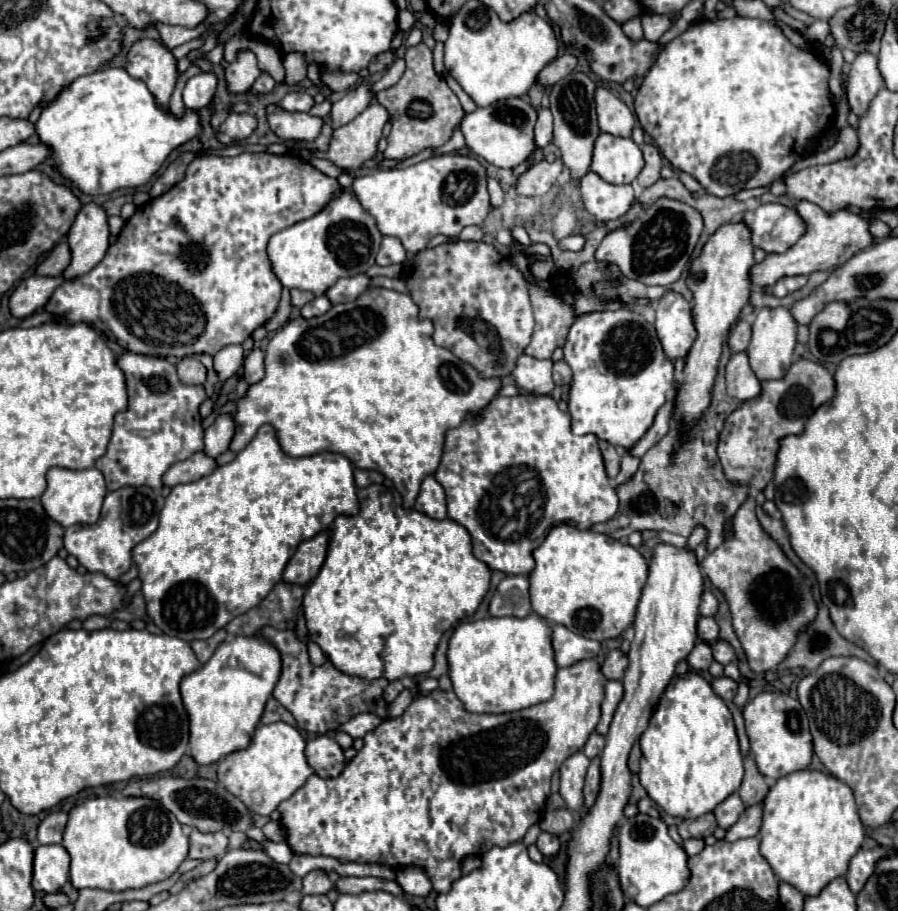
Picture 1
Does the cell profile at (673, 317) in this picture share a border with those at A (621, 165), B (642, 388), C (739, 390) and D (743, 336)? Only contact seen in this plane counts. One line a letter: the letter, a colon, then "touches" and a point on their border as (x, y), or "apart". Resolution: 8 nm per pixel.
A: apart
B: touches (660, 342)
C: apart
D: apart

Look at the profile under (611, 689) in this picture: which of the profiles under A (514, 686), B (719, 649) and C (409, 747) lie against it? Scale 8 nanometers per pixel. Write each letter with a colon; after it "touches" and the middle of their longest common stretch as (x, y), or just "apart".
A: apart
B: apart
C: touches (599, 706)

